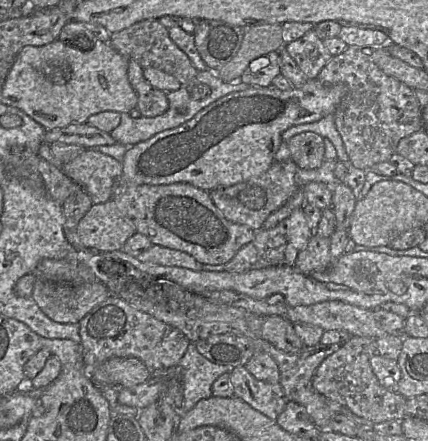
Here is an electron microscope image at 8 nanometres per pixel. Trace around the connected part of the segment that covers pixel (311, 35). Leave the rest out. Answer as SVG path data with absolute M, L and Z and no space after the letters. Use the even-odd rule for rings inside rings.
M314 30L306 32L301 38L284 45L283 48L295 60L308 80L316 79L333 57Z

